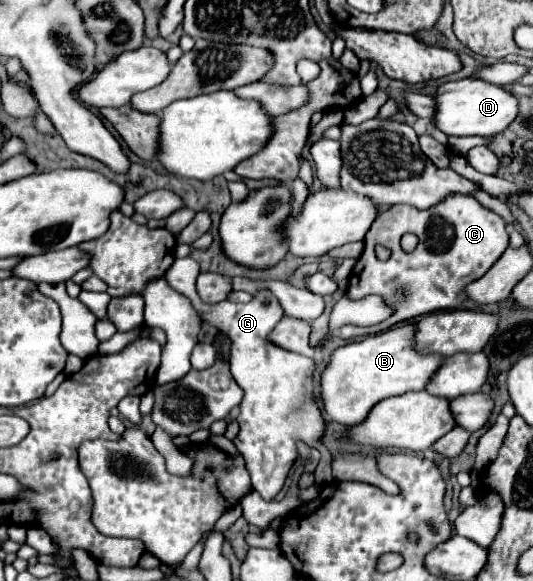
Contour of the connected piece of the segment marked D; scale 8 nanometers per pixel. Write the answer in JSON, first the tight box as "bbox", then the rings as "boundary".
{"bbox":[431,77,517,137],"boundary":[[[475,77],[443,81],[435,89],[433,97],[435,97],[435,115],[431,121],[445,135],[493,137],[505,131],[507,125],[517,117],[517,99],[509,91]]]}

